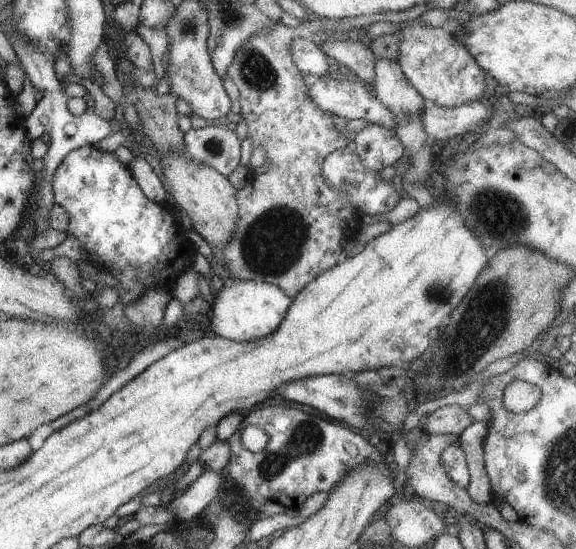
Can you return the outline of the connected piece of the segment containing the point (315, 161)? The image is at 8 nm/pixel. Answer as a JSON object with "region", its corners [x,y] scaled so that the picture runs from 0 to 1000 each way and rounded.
{"region":[[[488,40],[451,51],[408,93],[408,102],[396,120],[394,137],[403,142],[403,148],[406,148],[417,166],[418,179],[415,184],[418,188],[418,202],[424,209],[434,209],[434,213],[422,213],[431,230],[429,250],[431,253],[438,253],[438,264],[441,264],[441,268],[455,268],[460,271],[460,295],[457,301],[462,304],[464,311],[448,315],[448,319],[434,319],[432,326],[427,328],[427,337],[422,337],[420,344],[411,344],[415,401],[411,403],[405,434],[401,434],[396,446],[387,455],[372,455],[368,452],[368,461],[378,470],[380,481],[392,483],[392,486],[399,490],[396,512],[441,510],[476,517],[505,543],[510,543],[521,528],[526,528],[547,505],[556,503],[561,494],[576,490],[585,479],[594,475],[594,439],[597,439],[597,432],[604,432],[608,424],[611,424],[611,432],[615,432],[615,421],[622,421],[625,410],[632,408],[625,403],[625,395],[628,395],[632,388],[625,386],[623,381],[609,370],[608,361],[597,350],[590,350],[578,337],[573,337],[561,321],[559,295],[563,290],[578,275],[597,270],[604,257],[601,257],[601,250],[583,239],[578,226],[578,209],[559,202],[535,173],[535,151],[531,151],[535,140],[514,122],[505,102],[505,75],[514,67],[516,60],[517,56],[514,56],[514,53],[495,47]]]}

